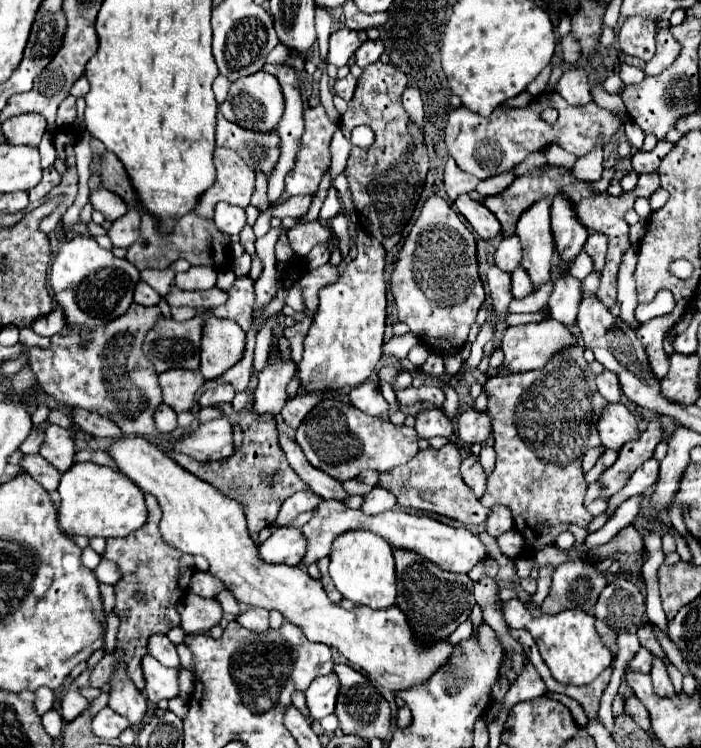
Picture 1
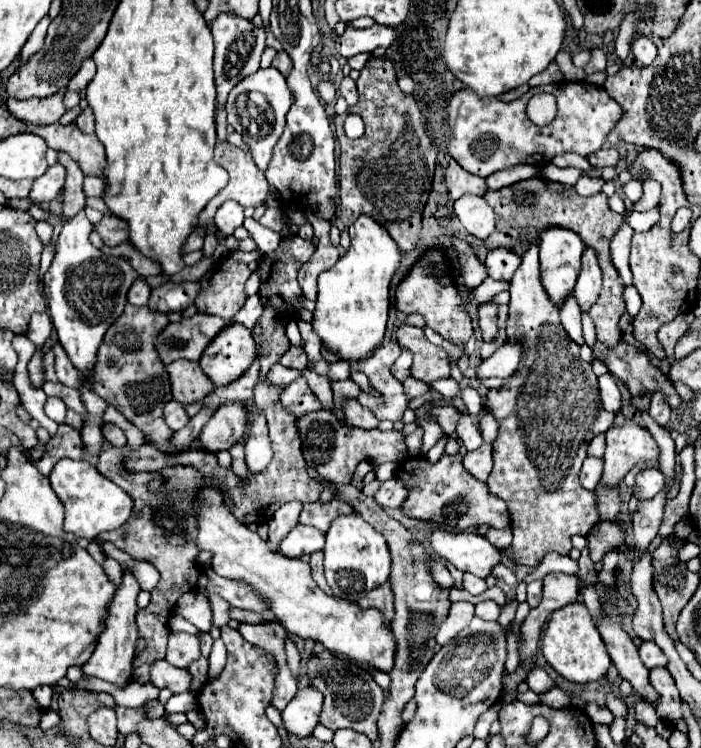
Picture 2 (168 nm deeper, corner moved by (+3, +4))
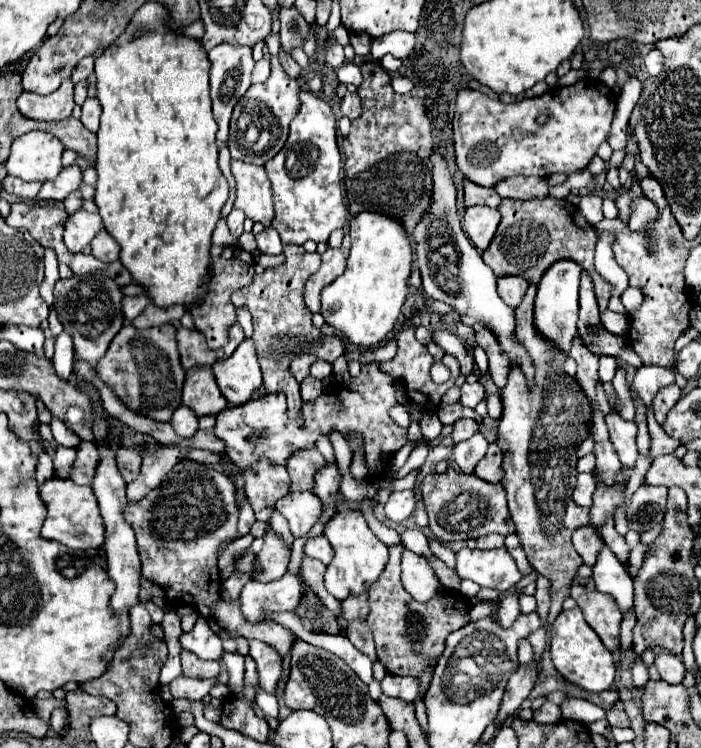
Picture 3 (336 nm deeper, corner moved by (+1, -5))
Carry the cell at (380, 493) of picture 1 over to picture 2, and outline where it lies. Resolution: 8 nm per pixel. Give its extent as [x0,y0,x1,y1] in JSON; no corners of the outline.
[374,479,408,509]

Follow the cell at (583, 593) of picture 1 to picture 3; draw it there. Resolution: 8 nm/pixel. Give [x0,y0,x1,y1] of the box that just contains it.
[494,662,538,728]

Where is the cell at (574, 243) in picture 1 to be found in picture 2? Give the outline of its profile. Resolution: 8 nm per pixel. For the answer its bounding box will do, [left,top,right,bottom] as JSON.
[540,227,584,305]

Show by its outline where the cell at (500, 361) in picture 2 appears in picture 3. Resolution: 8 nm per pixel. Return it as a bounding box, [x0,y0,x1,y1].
[458,382,486,408]

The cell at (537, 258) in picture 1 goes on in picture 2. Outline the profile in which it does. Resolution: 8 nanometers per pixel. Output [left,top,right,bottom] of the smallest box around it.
[486,243,616,567]

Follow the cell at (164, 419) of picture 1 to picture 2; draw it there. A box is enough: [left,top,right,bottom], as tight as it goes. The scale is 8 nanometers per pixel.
[164,399,188,431]

